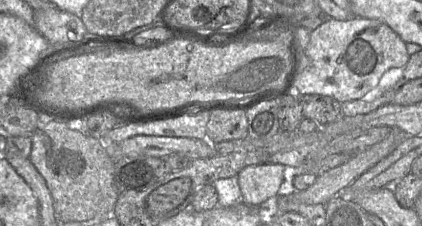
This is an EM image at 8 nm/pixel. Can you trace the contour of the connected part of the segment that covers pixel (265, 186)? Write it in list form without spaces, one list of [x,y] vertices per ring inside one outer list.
[[[263,163],[242,169],[237,178],[243,204],[259,207],[276,198],[283,183],[284,167],[282,164]]]

